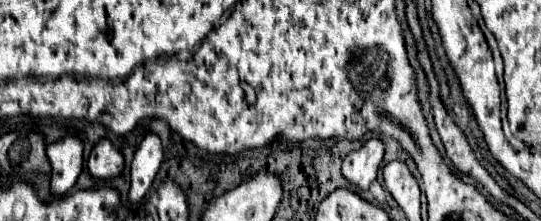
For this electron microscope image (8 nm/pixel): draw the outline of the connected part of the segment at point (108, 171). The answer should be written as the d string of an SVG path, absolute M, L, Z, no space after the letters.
M108 139L100 141L88 159L88 171L94 179L100 181L108 181L108 179L116 179L120 177L124 167L124 157L120 155L118 149L112 147L112 143Z

